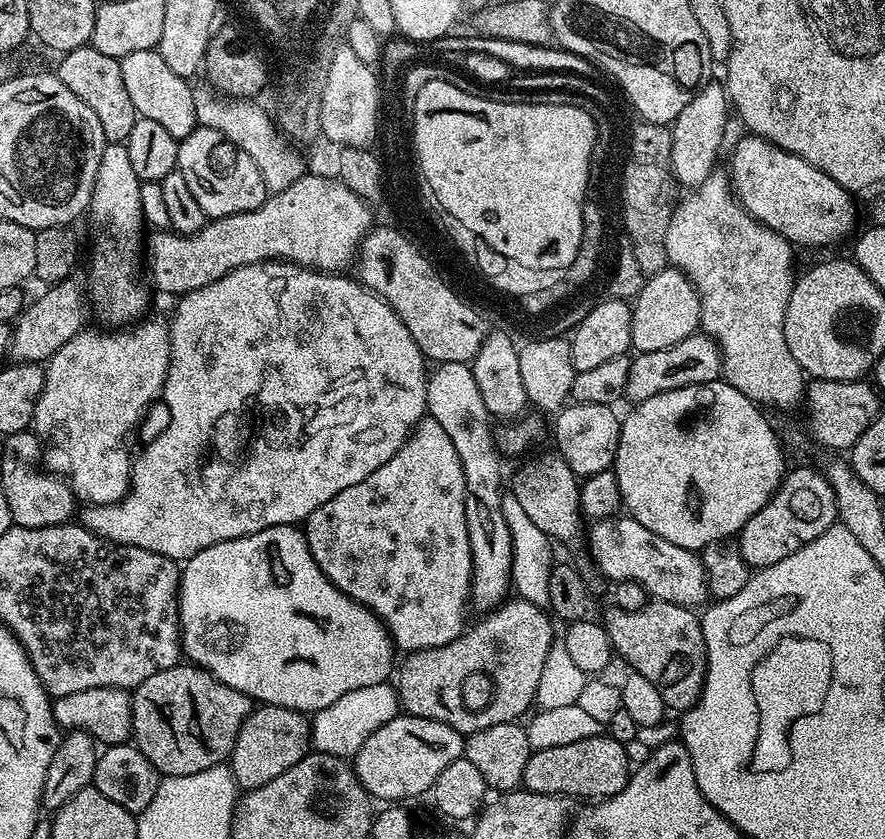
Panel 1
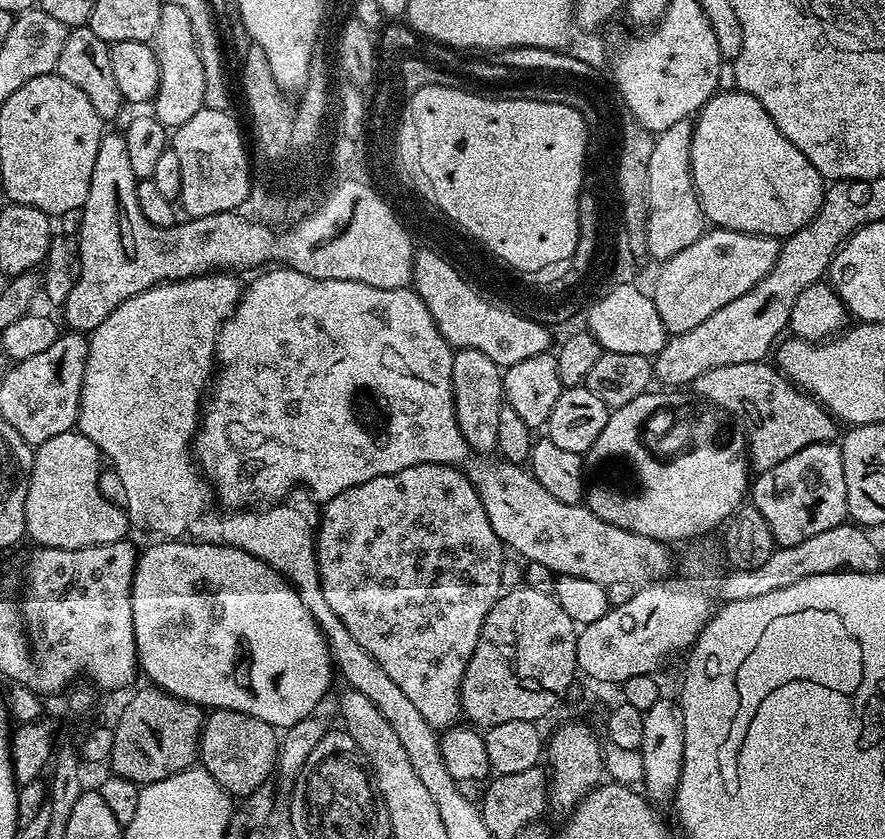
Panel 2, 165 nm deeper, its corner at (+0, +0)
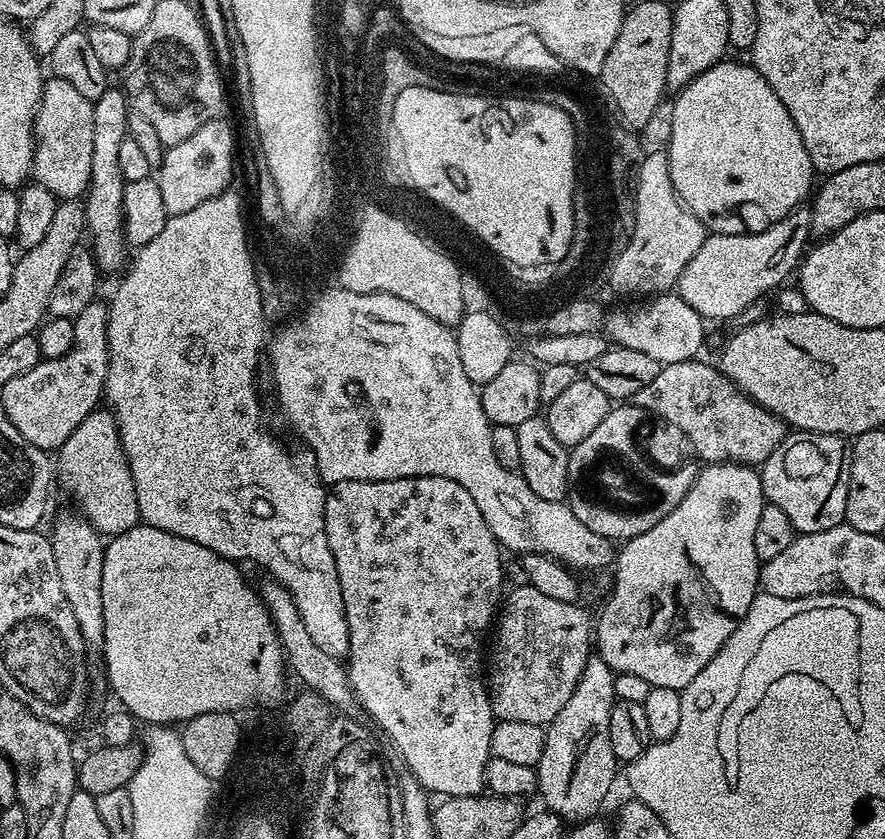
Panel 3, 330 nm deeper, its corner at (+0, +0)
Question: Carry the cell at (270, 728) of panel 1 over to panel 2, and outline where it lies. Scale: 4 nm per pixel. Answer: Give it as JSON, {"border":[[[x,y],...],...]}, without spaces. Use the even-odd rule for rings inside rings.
{"border":[[[218,708],[205,715],[200,729],[199,763],[233,798],[245,798],[269,783],[268,775],[276,772],[276,759],[280,756],[277,729],[238,710]]]}

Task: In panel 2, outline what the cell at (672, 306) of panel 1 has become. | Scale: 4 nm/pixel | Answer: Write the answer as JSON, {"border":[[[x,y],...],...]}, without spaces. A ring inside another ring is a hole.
{"border":[[[713,227],[698,238],[698,242],[690,242],[686,250],[678,250],[674,258],[663,261],[659,265],[660,273],[656,276],[656,285],[650,288],[654,306],[658,310],[658,318],[662,318],[669,333],[694,330],[698,322],[706,322],[714,310],[722,310],[726,302],[734,302],[734,298],[742,298],[746,290],[750,290],[762,278],[770,274],[774,262],[780,257],[781,241],[774,236],[754,236],[751,232],[731,232],[728,228]]]}

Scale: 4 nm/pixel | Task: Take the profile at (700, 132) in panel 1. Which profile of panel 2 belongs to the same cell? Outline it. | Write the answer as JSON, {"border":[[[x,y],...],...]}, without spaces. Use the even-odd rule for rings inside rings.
{"border":[[[691,119],[682,122],[674,122],[674,126],[666,126],[653,142],[650,155],[648,180],[646,183],[647,217],[645,227],[646,246],[648,256],[656,262],[663,262],[674,258],[678,250],[686,250],[690,242],[698,242],[698,238],[706,231],[706,217],[700,200],[696,196],[696,187],[692,181],[692,130],[694,124]]]}

